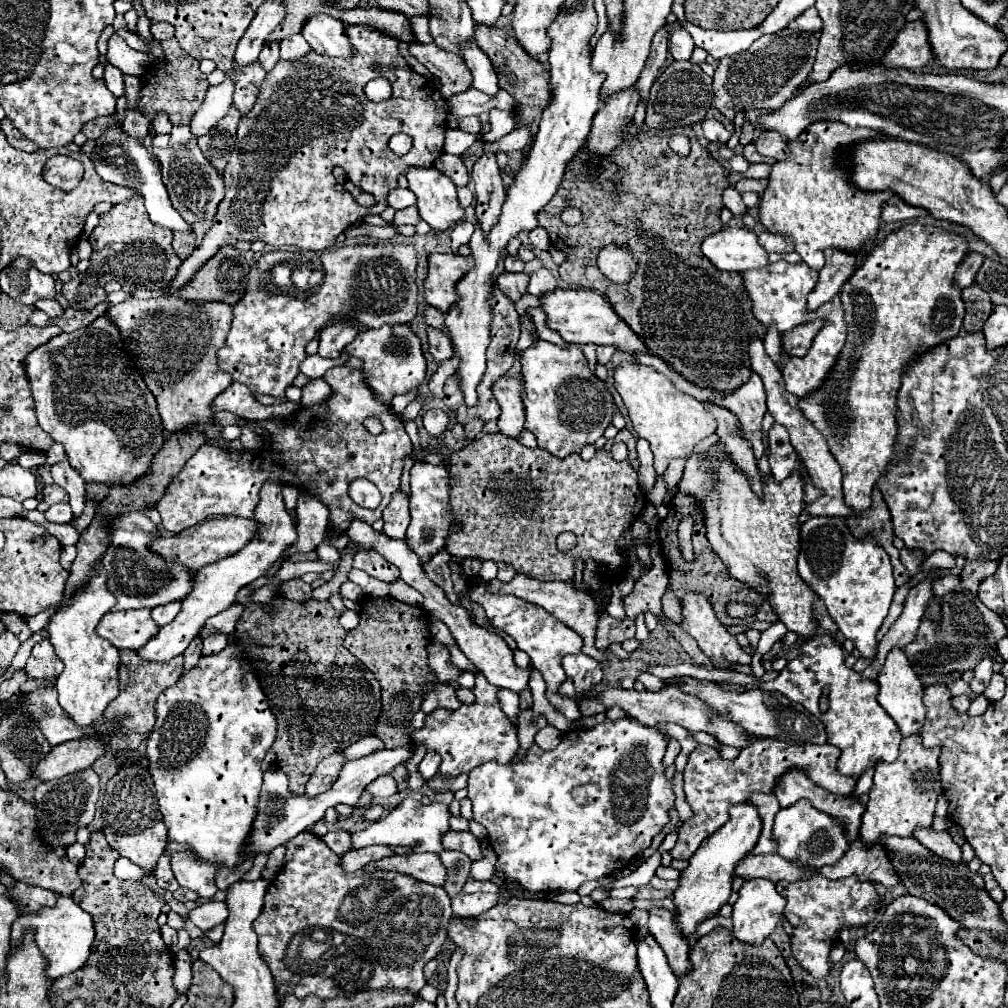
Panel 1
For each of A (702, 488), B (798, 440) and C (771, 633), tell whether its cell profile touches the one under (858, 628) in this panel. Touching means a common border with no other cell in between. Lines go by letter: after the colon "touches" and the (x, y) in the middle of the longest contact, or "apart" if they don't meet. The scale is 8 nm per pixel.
A: touches (797, 566)
B: touches (829, 515)
C: apart

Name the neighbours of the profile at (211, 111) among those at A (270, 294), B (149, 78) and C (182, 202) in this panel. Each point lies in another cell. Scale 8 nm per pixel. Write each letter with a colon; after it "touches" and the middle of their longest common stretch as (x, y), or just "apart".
A: apart
B: touches (200, 104)
C: touches (192, 130)

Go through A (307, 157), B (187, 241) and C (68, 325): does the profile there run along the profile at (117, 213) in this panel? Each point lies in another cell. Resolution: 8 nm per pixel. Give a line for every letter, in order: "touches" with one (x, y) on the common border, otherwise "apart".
A: touches (174, 278)
B: touches (174, 248)
C: touches (89, 309)

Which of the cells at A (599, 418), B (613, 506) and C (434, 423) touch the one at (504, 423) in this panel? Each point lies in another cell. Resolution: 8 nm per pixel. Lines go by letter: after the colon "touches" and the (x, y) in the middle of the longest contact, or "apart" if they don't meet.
A: touches (522, 402)
B: touches (507, 436)
C: apart

